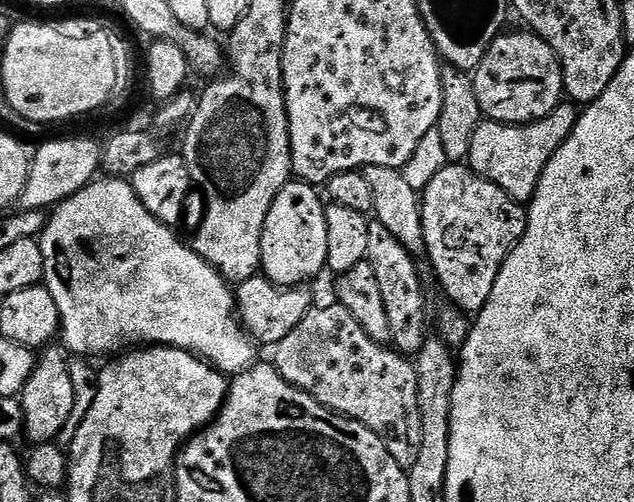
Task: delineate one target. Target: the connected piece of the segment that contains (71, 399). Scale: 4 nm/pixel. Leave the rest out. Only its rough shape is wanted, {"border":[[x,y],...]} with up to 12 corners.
{"border":[[45,348],[19,395],[30,443],[57,442],[77,386],[64,349]]}

